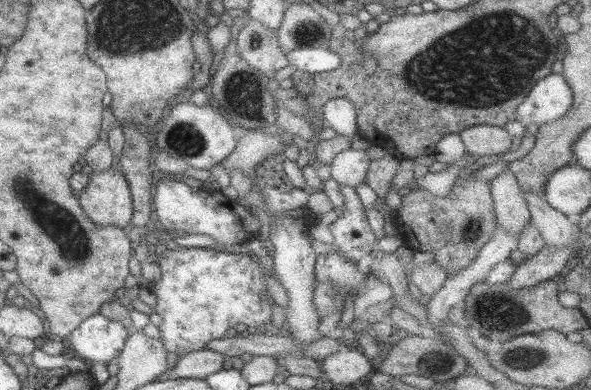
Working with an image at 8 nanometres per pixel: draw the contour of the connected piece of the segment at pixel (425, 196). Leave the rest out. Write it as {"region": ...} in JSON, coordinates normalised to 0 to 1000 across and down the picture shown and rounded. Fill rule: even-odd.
{"region":[[[799,428],[790,446],[777,454],[766,485],[751,505],[738,505],[712,482],[695,487],[694,495],[680,505],[679,533],[670,554],[675,562],[677,597],[690,608],[687,623],[704,646],[726,644],[734,649],[738,659],[734,674],[755,690],[758,713],[765,703],[772,703],[775,695],[794,685],[805,667],[805,656],[812,651],[819,626],[829,618],[841,582],[836,518],[829,495],[829,462],[799,456],[800,431],[809,436],[809,428]]]}

